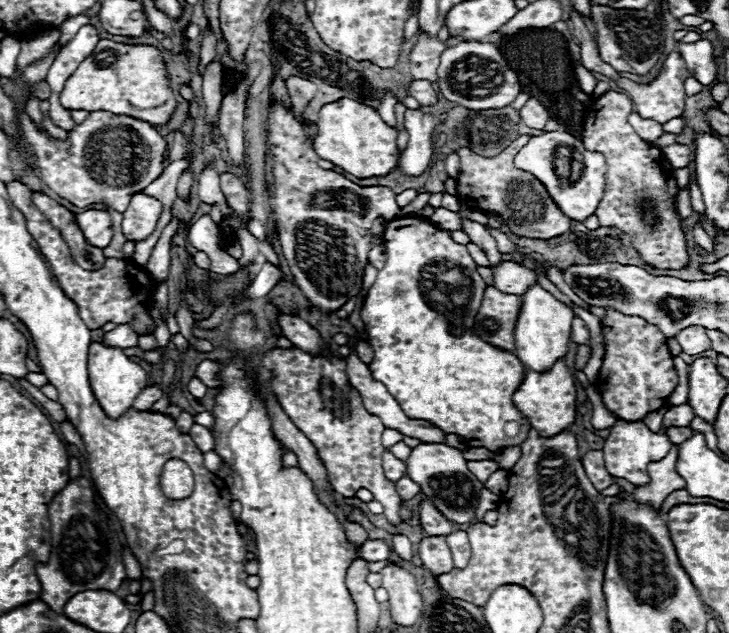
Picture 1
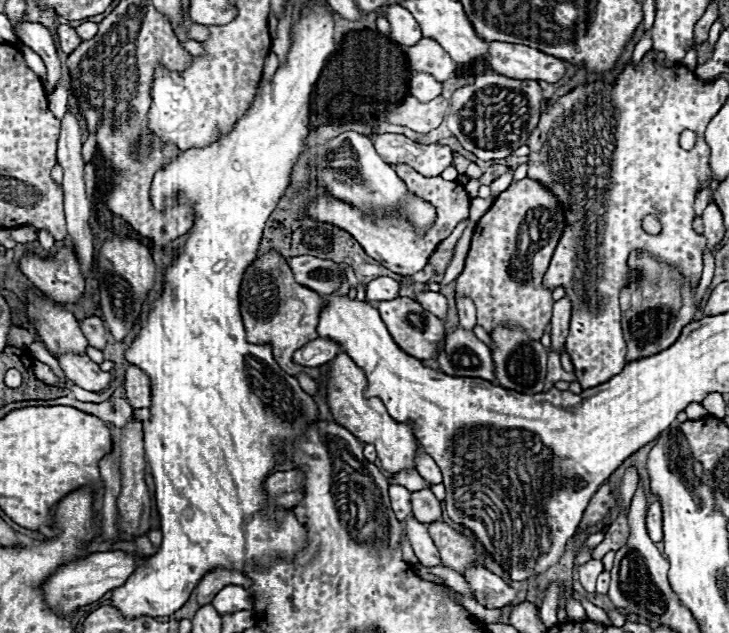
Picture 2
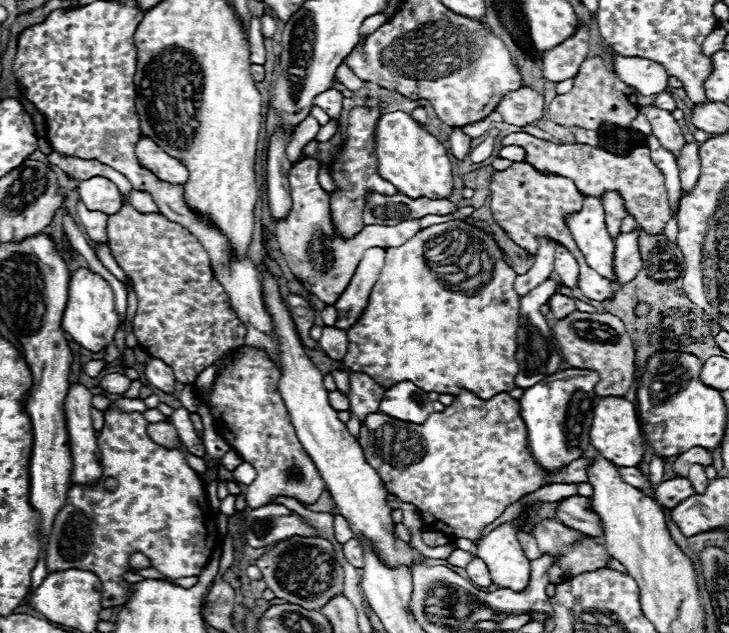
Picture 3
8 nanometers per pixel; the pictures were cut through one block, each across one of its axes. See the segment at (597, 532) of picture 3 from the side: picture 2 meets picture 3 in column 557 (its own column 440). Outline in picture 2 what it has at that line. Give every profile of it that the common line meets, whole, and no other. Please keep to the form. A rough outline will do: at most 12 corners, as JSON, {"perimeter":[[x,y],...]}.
{"perimeter":[[430,488],[412,492],[412,512],[422,524],[442,518]]}

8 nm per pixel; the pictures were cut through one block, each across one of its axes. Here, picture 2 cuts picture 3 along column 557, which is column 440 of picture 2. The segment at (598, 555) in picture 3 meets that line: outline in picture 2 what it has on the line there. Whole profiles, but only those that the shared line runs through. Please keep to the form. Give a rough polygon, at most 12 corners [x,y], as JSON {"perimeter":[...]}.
{"perimeter":[[442,520],[428,524],[442,566],[464,572],[482,552]]}

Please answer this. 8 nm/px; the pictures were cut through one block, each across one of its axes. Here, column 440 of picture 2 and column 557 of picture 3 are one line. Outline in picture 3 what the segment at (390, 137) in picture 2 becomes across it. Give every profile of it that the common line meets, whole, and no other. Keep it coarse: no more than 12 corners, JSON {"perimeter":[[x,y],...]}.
{"perimeter":[[526,132],[504,146],[572,178],[582,194],[618,190],[640,230],[670,220],[662,170],[646,146],[628,156],[552,144]]}

